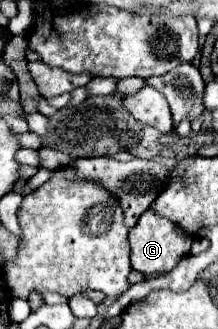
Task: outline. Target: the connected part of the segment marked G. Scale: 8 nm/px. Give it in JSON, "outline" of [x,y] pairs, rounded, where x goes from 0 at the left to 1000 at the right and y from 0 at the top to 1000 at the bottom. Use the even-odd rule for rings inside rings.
{"outline":[[[697,641],[651,647],[642,672],[596,696],[587,726],[596,726],[596,799],[606,799],[606,818],[642,824],[661,836],[725,836],[743,824],[752,830],[789,824],[817,805],[817,793],[862,775],[872,745],[881,745],[881,720],[844,696],[826,696],[817,684],[798,684],[761,660],[706,653]]]}

